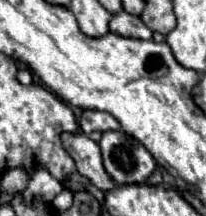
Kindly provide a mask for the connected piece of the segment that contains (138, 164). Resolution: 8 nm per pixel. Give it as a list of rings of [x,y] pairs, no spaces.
[[[123,130],[103,132],[99,146],[103,166],[117,184],[145,182],[157,166],[149,150]]]

